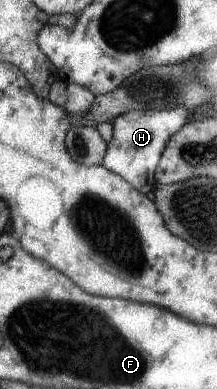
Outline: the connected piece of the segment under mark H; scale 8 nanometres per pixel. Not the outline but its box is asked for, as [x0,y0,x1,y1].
[103,106,188,194]

